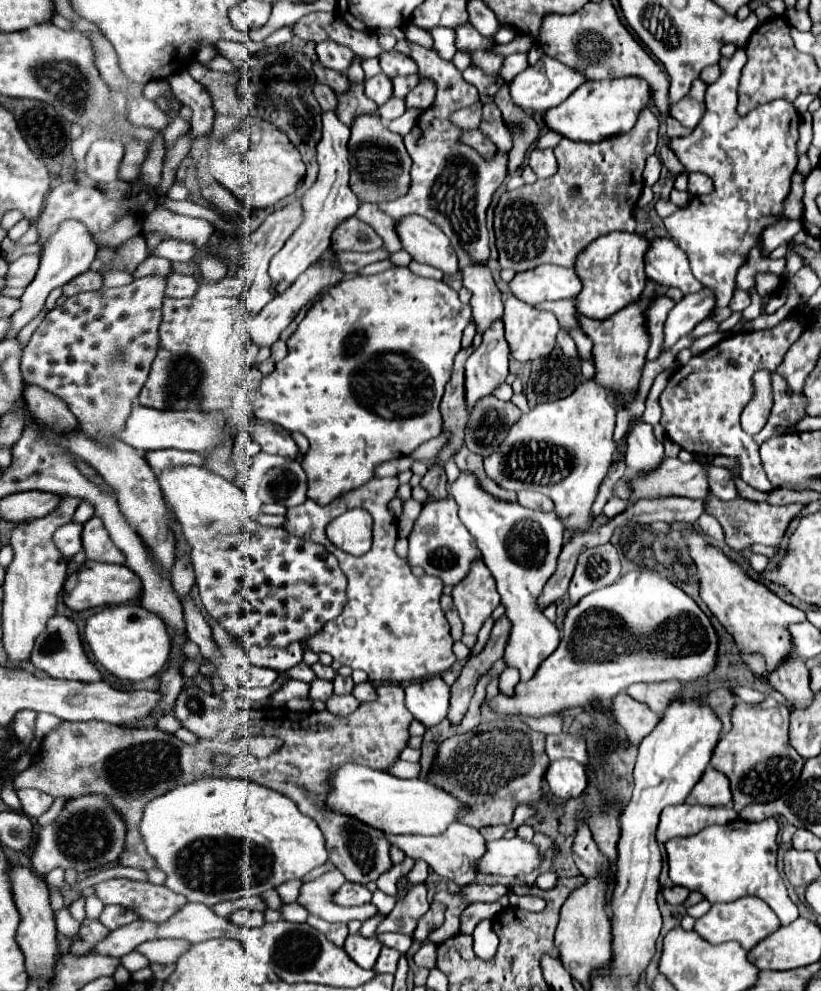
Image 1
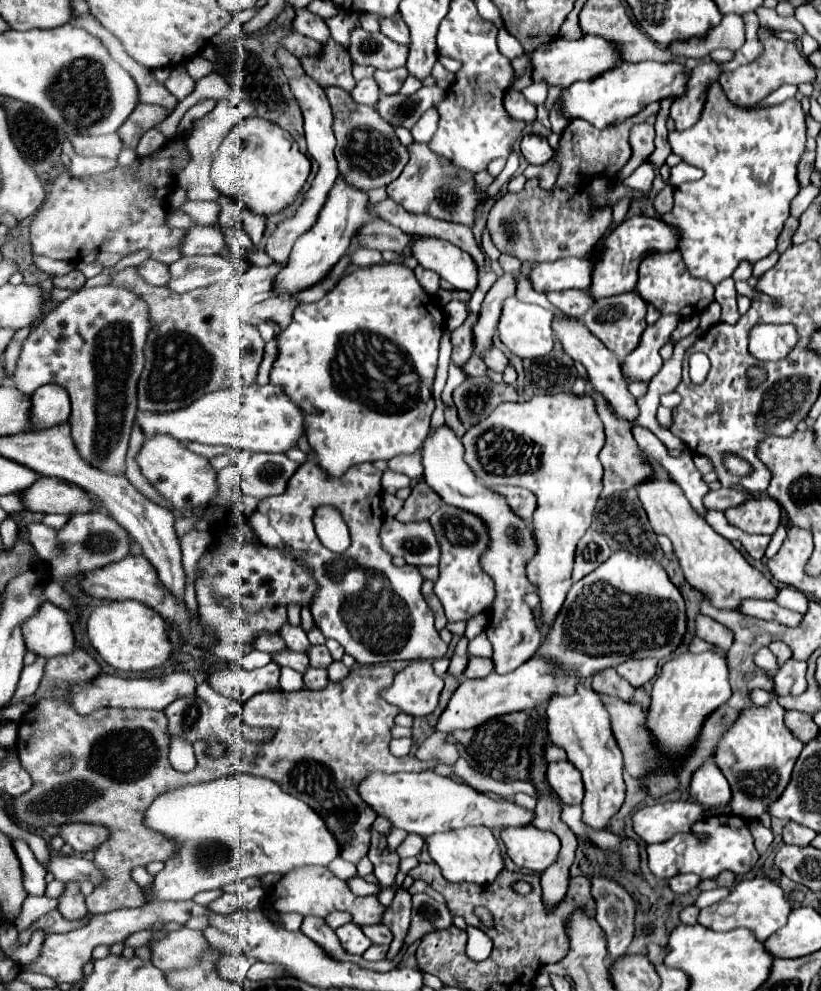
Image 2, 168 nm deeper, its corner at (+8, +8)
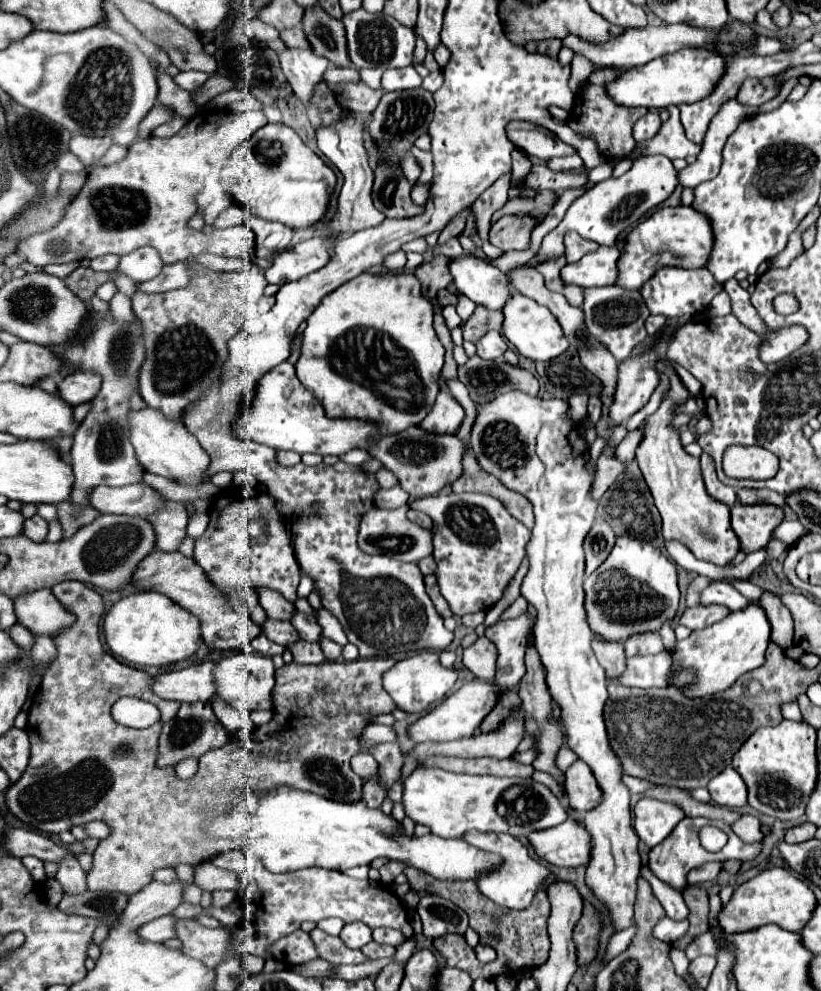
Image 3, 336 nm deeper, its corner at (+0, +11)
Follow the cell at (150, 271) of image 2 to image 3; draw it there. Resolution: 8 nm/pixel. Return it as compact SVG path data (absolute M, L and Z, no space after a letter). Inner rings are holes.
M139 247L137 251L123 255L117 265L117 271L131 277L135 283L157 277L161 269L163 269L163 261L157 255L157 251L153 251L151 247Z

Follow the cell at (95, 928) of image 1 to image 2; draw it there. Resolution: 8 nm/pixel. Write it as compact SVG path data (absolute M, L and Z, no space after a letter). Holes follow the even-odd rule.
M67 882L67 888L59 898L59 912L63 914L63 918L69 918L69 920L81 920L89 914L85 906L85 896L79 892L77 882Z

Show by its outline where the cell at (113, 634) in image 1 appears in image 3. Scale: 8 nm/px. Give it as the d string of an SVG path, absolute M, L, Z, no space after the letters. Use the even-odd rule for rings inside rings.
M139 591L119 599L103 623L111 651L131 663L177 663L199 649L199 619L157 591Z

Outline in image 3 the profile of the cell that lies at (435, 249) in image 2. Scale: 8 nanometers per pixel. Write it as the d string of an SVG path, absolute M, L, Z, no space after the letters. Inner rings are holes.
M465 253L459 259L451 259L449 269L455 281L455 289L467 295L477 305L503 309L505 303L513 297L507 275L497 267L485 263L483 259Z

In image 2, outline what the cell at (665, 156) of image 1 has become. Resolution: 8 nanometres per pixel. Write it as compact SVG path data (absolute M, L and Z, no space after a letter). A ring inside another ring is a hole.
M637 124L631 130L631 144L633 144L633 156L627 162L627 166L623 166L623 170L619 172L619 178L627 178L637 166L641 166L645 162L645 158L649 158L649 154L653 154L655 150L655 128L653 124Z

